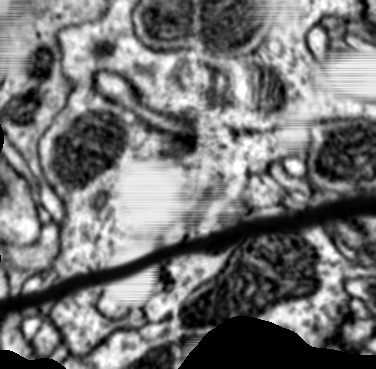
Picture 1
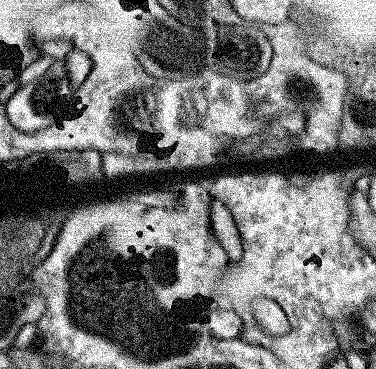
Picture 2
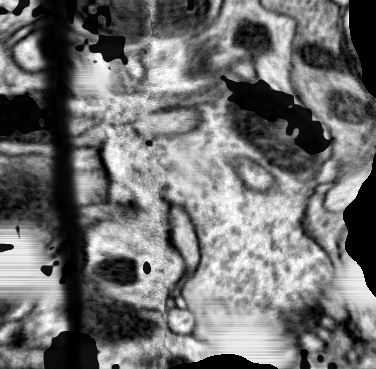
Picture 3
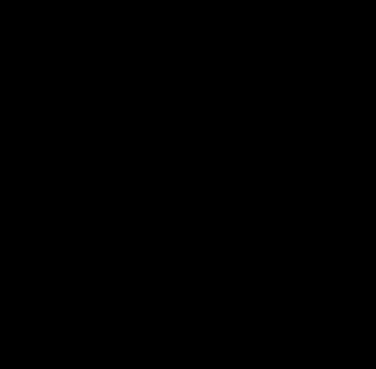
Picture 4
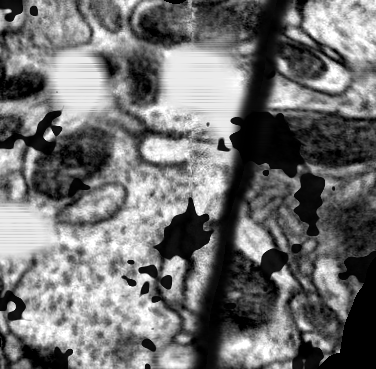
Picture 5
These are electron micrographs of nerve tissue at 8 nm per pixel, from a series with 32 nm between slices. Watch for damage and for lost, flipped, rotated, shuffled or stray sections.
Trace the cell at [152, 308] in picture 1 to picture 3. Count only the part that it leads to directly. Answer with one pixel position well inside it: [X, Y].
[176, 318]

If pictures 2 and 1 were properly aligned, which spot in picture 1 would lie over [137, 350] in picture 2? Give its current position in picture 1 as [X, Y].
[242, 309]

